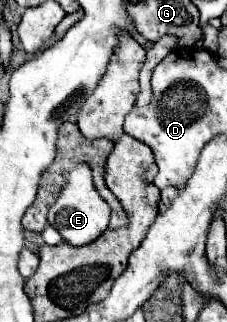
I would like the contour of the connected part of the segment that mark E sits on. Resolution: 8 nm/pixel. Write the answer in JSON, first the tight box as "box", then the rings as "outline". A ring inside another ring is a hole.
{"box":[49,164,109,246],"outline":[[[77,164],[69,174],[67,182],[55,200],[55,204],[49,208],[49,224],[61,234],[61,238],[71,244],[71,246],[85,246],[97,240],[109,224],[109,206],[103,198],[99,198],[93,178],[91,178],[91,168],[87,164]]]}

